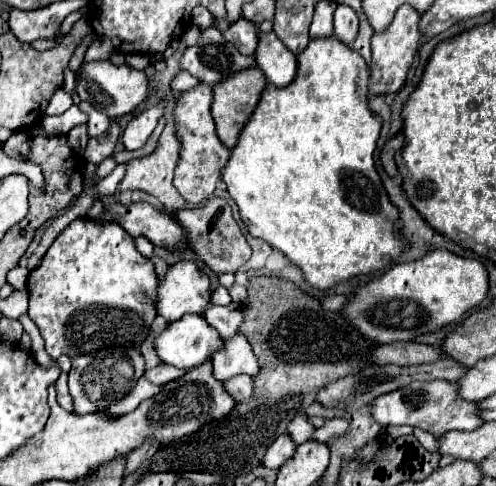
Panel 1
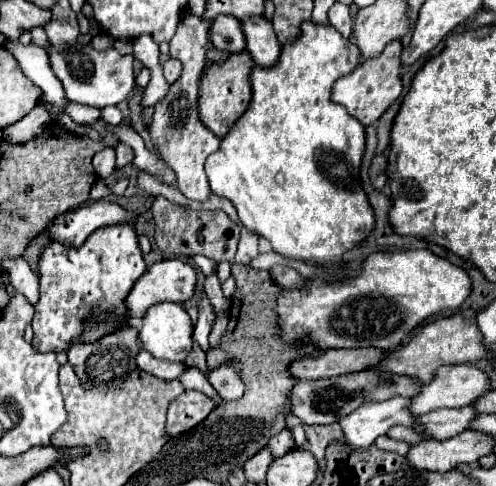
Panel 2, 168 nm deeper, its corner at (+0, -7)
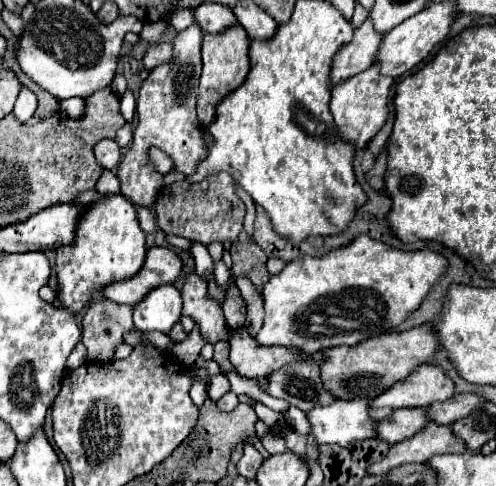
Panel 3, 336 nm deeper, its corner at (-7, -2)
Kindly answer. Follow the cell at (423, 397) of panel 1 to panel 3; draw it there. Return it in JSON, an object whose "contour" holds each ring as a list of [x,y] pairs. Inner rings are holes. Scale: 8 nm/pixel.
{"contour":[[[368,399],[334,401],[328,407],[314,407],[306,413],[310,433],[318,443],[348,445],[354,439],[370,439],[376,435],[374,419],[368,415]]]}

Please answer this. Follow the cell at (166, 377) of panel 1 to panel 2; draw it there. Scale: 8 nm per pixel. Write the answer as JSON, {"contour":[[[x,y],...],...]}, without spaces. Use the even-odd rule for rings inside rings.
{"contour":[[[187,366],[183,370],[183,374],[179,376],[179,382],[183,384],[185,390],[197,390],[197,392],[205,392],[205,396],[213,396],[213,400],[217,400],[217,406],[221,406],[221,396],[217,396],[215,388],[207,382],[207,376],[197,368],[197,366]]]}

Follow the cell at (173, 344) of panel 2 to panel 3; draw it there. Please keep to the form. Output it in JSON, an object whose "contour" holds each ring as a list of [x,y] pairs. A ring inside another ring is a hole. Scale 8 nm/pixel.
{"contour":[[[174,285],[154,287],[140,303],[134,305],[134,327],[142,333],[168,333],[180,321],[182,297]]]}

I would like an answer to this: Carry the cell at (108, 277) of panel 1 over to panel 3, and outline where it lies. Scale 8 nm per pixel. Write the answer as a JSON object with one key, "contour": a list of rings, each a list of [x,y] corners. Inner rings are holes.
{"contour":[[[120,193],[102,195],[102,199],[92,201],[86,207],[84,215],[78,219],[74,243],[72,245],[62,245],[62,247],[56,249],[58,301],[62,303],[62,307],[66,307],[72,313],[78,313],[78,311],[86,309],[92,303],[92,299],[96,299],[100,295],[102,287],[106,287],[108,283],[114,283],[114,281],[130,279],[132,275],[136,275],[140,271],[140,267],[144,265],[144,257],[146,257],[144,231],[138,225],[138,217],[136,217],[134,205],[126,197],[122,197]]]}

